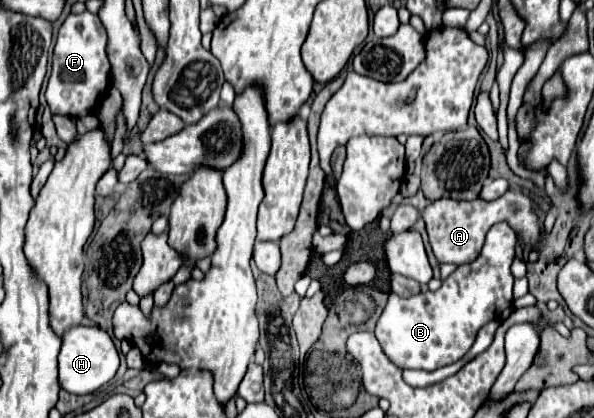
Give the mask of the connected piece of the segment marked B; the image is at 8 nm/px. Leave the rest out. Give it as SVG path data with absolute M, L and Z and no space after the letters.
M507 222L493 224L477 260L459 266L443 280L437 292L423 292L409 298L391 292L375 328L375 336L385 354L399 368L427 372L463 358L473 344L475 334L513 302L513 274L509 266L515 258L515 244L517 236Z

